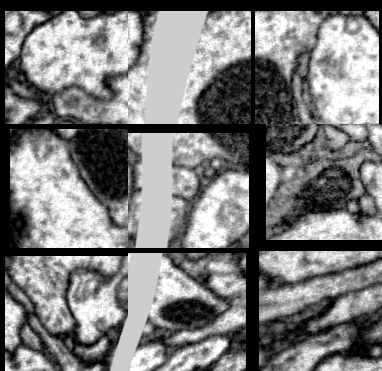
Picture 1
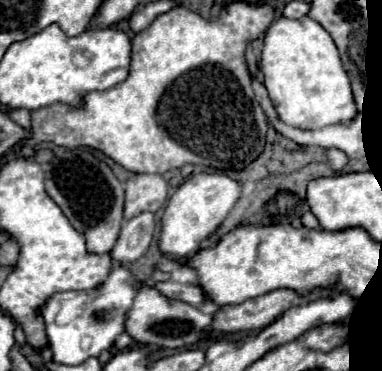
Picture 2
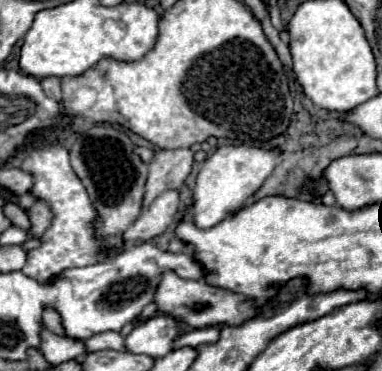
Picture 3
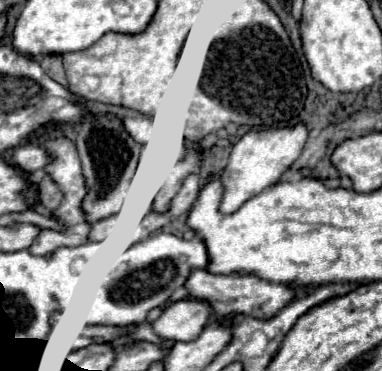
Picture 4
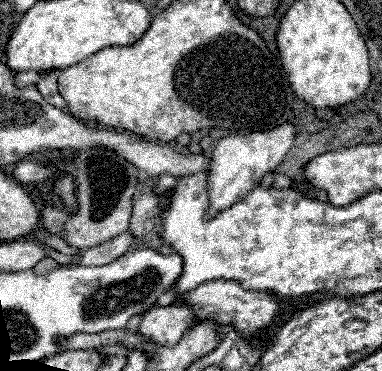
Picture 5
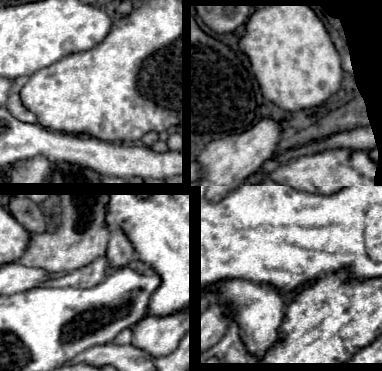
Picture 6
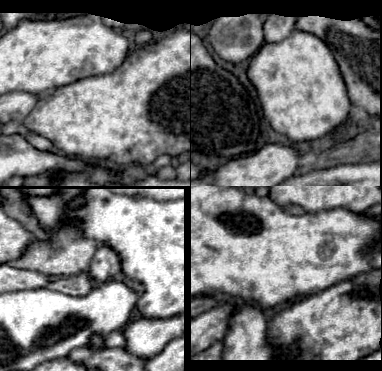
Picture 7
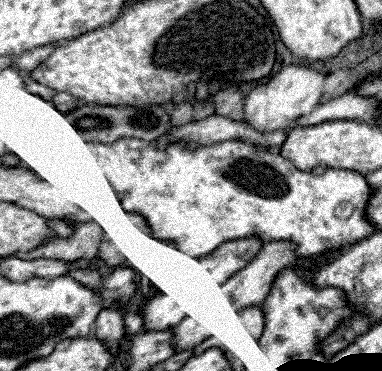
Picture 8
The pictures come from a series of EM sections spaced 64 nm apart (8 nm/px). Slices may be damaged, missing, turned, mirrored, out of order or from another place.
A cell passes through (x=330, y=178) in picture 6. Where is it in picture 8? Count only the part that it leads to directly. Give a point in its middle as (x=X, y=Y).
(x=355, y=146)

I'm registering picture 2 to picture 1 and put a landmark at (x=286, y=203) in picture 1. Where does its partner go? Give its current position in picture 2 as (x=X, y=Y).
(x=234, y=227)

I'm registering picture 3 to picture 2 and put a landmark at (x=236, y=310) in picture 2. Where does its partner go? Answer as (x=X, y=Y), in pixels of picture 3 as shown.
(x=257, y=290)

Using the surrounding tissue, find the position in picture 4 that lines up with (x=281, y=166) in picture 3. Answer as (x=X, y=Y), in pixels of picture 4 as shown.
(x=302, y=153)

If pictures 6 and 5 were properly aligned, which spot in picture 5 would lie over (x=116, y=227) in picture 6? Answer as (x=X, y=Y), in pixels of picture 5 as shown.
(x=135, y=209)

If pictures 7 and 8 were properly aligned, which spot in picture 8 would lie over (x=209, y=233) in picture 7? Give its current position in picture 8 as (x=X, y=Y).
(x=239, y=190)

